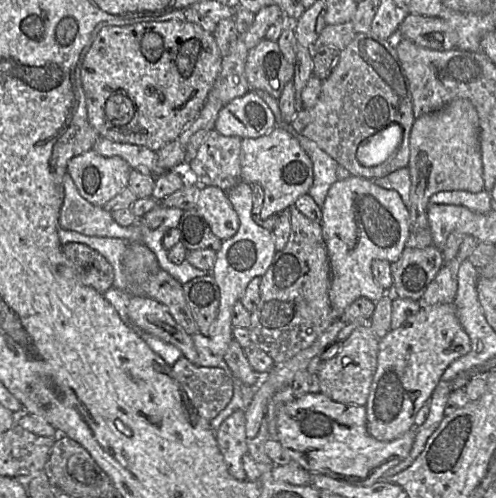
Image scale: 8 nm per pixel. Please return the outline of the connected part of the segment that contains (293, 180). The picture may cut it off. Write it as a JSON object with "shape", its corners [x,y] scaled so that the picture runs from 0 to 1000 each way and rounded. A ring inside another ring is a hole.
{"shape":[[[556,253],[536,271],[492,277],[486,287],[486,357],[530,378],[532,406],[524,426],[530,440],[583,422],[607,392],[623,390],[631,367],[629,323],[583,261]]]}

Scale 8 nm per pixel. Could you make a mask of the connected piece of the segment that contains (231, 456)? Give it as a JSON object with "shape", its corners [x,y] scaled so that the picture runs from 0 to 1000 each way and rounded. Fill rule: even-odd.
{"shape":[[[494,821],[462,835],[435,863],[433,876],[466,956],[484,966],[496,964],[488,932],[488,920],[500,908]]]}

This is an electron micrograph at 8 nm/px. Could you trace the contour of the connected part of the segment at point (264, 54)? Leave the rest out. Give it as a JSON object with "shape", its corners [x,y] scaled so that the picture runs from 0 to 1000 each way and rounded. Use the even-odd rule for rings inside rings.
{"shape":[[[530,78],[502,102],[494,151],[506,183],[528,181],[560,199],[591,157],[593,133],[573,116],[558,84]]]}

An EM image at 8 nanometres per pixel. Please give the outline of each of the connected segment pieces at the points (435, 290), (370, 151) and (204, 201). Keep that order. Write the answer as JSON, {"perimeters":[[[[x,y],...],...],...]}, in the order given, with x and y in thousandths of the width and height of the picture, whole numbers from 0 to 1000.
{"perimeters":[[[[917,516],[913,522],[895,528],[843,602],[851,618],[913,606],[923,578],[923,542],[931,526]]],[[[784,251],[732,281],[718,303],[718,317],[736,335],[762,333],[780,323],[808,287],[810,259]]],[[[403,373],[393,420],[446,482],[458,482],[478,468],[482,438],[460,400],[458,384],[431,373]]]]}

